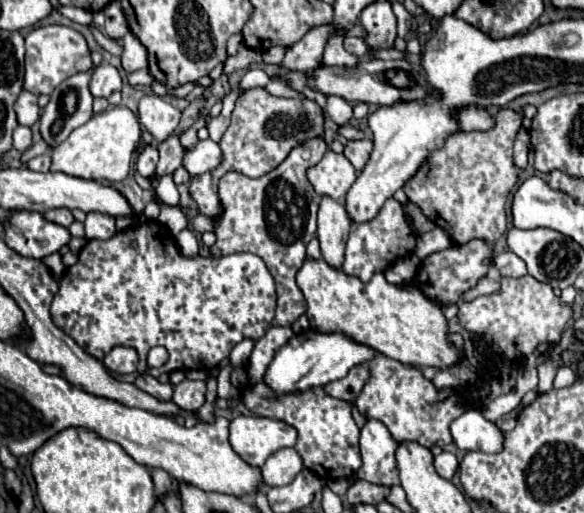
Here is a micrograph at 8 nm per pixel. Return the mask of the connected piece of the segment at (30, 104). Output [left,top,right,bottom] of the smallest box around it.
[16,91,40,127]

